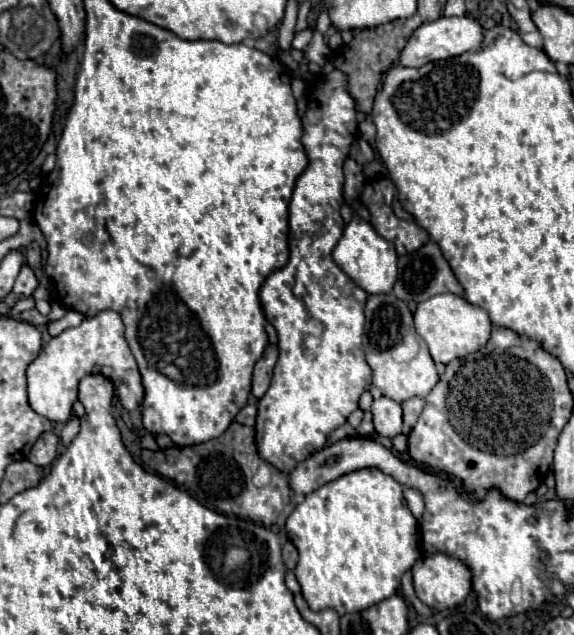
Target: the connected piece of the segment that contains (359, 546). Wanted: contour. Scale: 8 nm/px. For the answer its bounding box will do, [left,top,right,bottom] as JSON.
[286,467,420,615]

